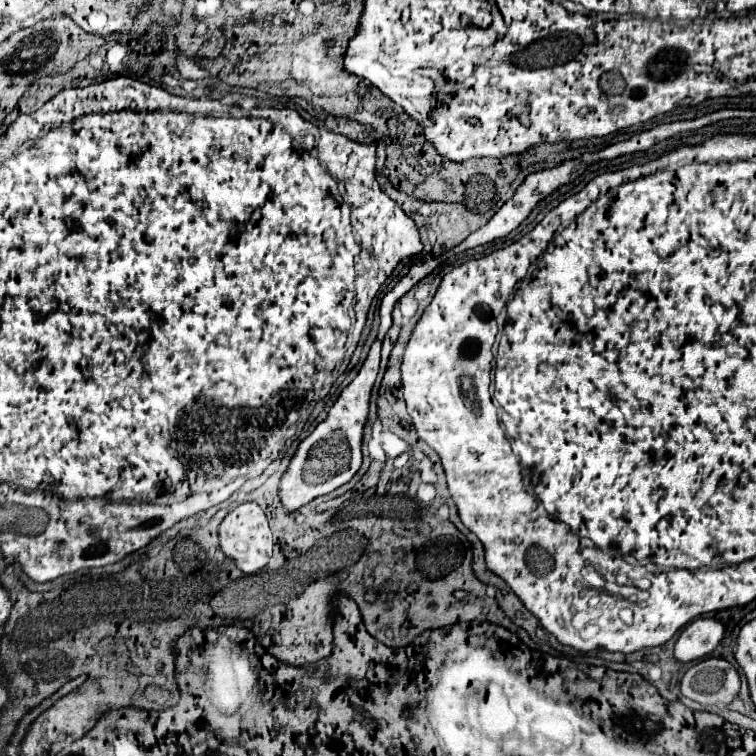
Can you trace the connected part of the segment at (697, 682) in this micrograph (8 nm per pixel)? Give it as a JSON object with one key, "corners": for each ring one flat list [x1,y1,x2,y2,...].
{"corners":[[705,658,691,666,681,678,681,694,699,704,715,704,719,708,731,704,739,692,737,670,721,658]]}

